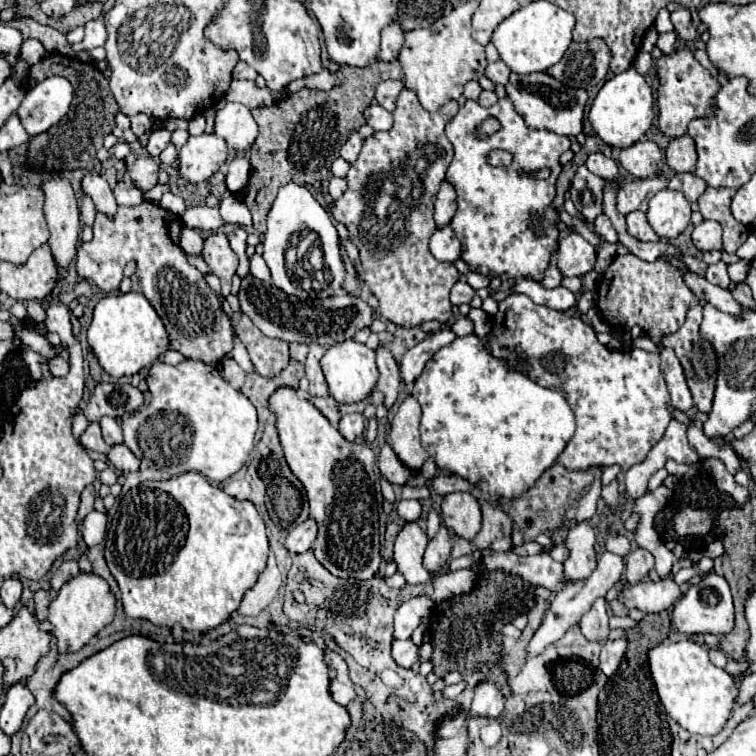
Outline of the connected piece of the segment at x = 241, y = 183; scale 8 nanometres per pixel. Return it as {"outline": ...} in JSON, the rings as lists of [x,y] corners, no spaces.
{"outline":[[[237,155],[237,159],[233,159],[233,161],[229,163],[227,189],[229,189],[233,195],[239,195],[241,189],[245,189],[247,181],[249,181],[249,175],[251,175],[249,159],[243,157],[243,155]]]}

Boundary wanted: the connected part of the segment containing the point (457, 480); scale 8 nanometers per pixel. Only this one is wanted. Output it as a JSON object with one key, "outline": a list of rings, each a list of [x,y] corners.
{"outline":[[[437,475],[431,479],[431,489],[437,495],[449,495],[455,491],[473,491],[473,485],[457,475]]]}

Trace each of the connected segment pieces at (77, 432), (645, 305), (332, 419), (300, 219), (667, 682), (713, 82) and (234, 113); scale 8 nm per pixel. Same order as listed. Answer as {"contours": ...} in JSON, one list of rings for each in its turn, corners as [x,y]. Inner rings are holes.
{"contours":[[[[81,400],[78,406],[80,408],[80,412],[74,417],[72,424],[73,435],[77,440],[79,440],[79,437],[84,433],[89,424],[83,414],[83,410],[86,407],[86,402]]],[[[633,253],[617,255],[603,273],[597,289],[597,309],[609,325],[627,329],[639,325],[651,339],[655,339],[655,343],[659,343],[663,335],[677,331],[683,325],[687,309],[695,303],[697,297],[685,285],[675,267],[671,267],[665,259],[647,263]]],[[[329,395],[329,397],[315,397],[315,399],[311,399],[313,401],[313,405],[329,419],[329,423],[333,425],[333,427],[337,427],[337,423],[339,423],[339,419],[341,419],[341,415],[339,415],[339,409],[337,409],[337,401]]],[[[287,183],[285,187],[279,189],[279,195],[269,211],[269,217],[267,217],[267,233],[263,237],[263,245],[265,245],[265,253],[263,253],[263,259],[267,261],[269,269],[271,269],[271,277],[273,277],[273,283],[275,287],[279,287],[281,291],[285,291],[287,295],[307,295],[307,291],[291,291],[291,285],[295,285],[287,271],[285,271],[285,259],[283,259],[283,253],[285,253],[285,247],[289,245],[289,239],[295,231],[303,231],[303,229],[311,229],[319,235],[319,241],[321,241],[321,251],[323,251],[323,259],[325,259],[325,267],[329,269],[331,273],[331,283],[327,289],[319,291],[317,295],[319,297],[327,297],[327,295],[333,295],[333,293],[339,293],[343,289],[343,277],[345,277],[345,267],[343,267],[343,259],[341,259],[341,249],[339,249],[339,235],[337,235],[337,229],[331,221],[331,217],[327,215],[327,211],[315,201],[315,197],[311,195],[309,189],[301,187],[301,185],[295,185],[295,183]]],[[[687,639],[677,643],[659,643],[647,651],[647,659],[651,679],[667,715],[691,733],[717,735],[735,705],[737,685],[725,669],[719,669],[709,661],[707,647]]],[[[657,47],[651,51],[653,57],[657,57],[657,75],[659,75],[659,93],[657,93],[657,105],[659,105],[659,129],[669,137],[681,137],[687,133],[687,123],[695,117],[707,117],[713,115],[713,97],[719,91],[717,79],[709,75],[705,67],[701,67],[693,53],[689,49],[675,51],[671,55],[663,55]]],[[[225,103],[225,107],[221,107],[215,115],[215,135],[223,137],[227,141],[227,145],[231,149],[235,149],[237,153],[245,153],[257,139],[257,123],[251,115],[251,111],[241,105],[241,103]]]]}

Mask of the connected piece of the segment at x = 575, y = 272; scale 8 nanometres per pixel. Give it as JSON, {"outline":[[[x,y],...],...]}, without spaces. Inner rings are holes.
{"outline":[[[571,231],[567,237],[559,241],[557,255],[557,267],[565,277],[583,277],[587,271],[593,269],[597,251],[579,233]]]}

